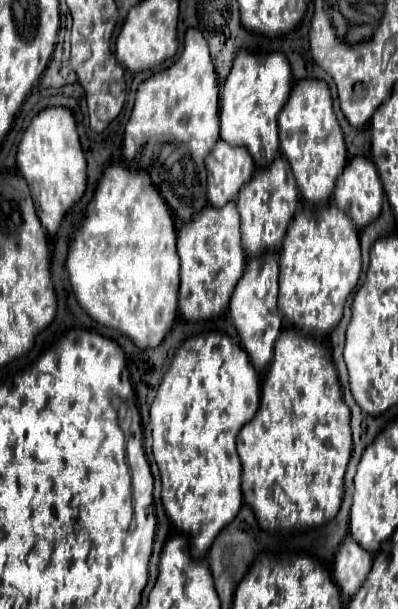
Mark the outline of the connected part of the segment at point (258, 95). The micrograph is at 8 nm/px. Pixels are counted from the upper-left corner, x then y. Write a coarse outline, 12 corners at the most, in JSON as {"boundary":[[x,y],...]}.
{"boundary":[[239,49],[221,87],[221,137],[257,167],[279,153],[291,91],[283,53]]}

